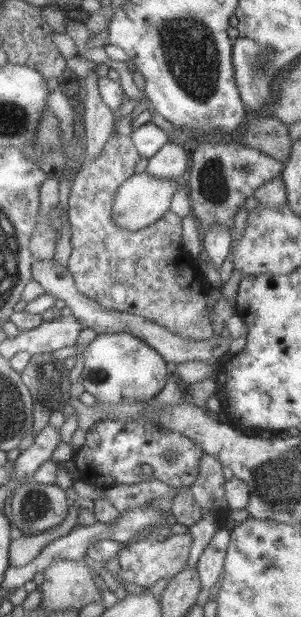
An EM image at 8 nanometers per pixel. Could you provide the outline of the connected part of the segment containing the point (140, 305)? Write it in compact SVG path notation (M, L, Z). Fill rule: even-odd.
M115 134L108 138L108 141L103 143L100 153L95 155L95 158L91 160L84 160L80 164L80 168L76 172L72 180L72 186L69 189L69 196L67 199L67 218L70 222L70 244L72 244L72 252L70 253L70 258L68 259L68 264L66 264L66 269L70 272L72 280L74 280L74 286L80 294L93 299L105 309L110 309L112 311L120 313L128 313L130 315L142 317L155 325L164 327L167 331L175 333L180 337L188 338L189 340L205 340L210 339L213 336L213 331L210 327L210 321L208 317L206 301L204 301L204 296L208 295L211 287L207 283L202 271L198 270L198 262L200 258L192 258L185 251L184 247L180 244L181 242L181 217L172 213L168 213L162 217L160 220L156 220L153 224L142 227L139 230L127 230L115 224L112 219L112 204L115 200L116 190L119 185L126 181L134 173L134 165L138 163L140 158L137 149L133 146L130 136Z

